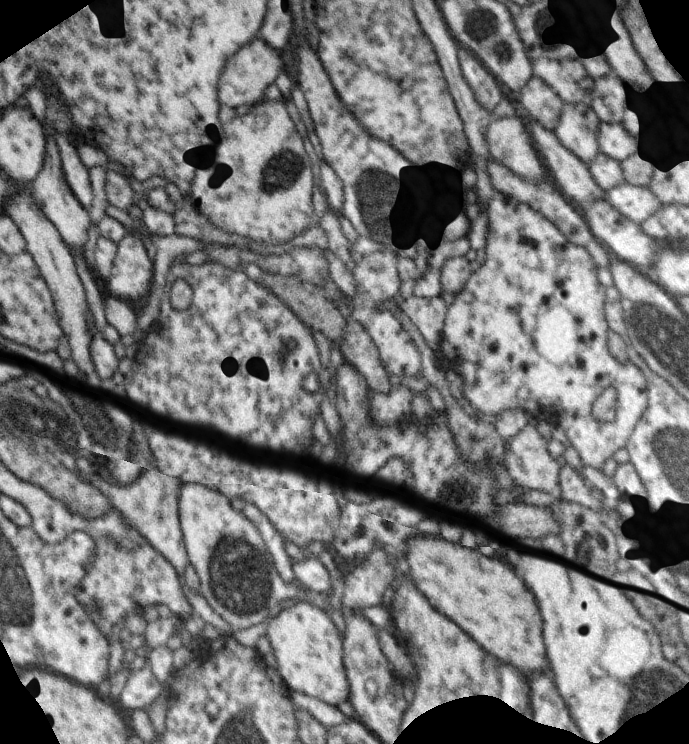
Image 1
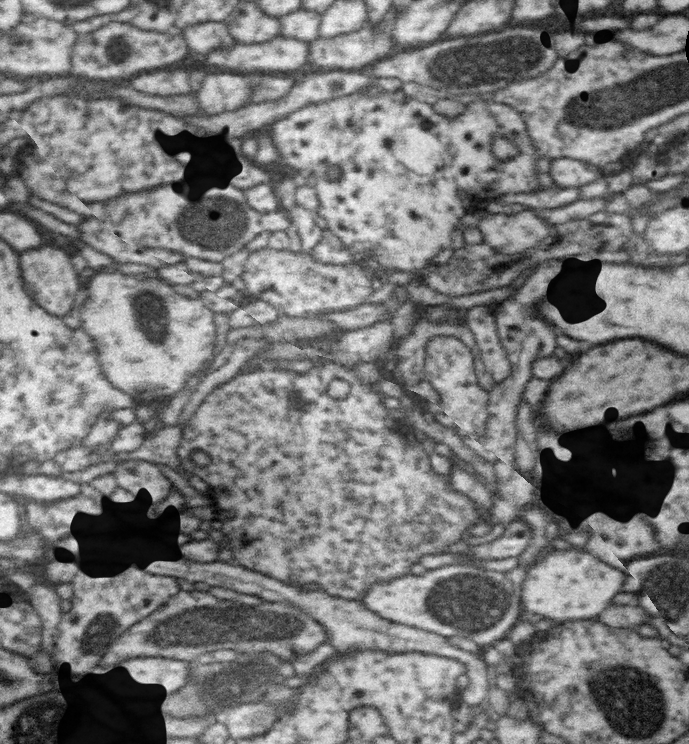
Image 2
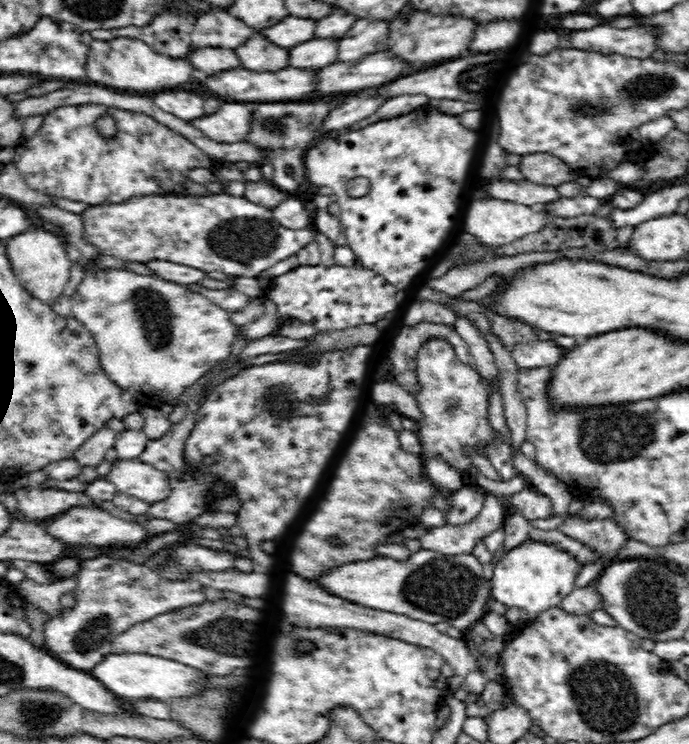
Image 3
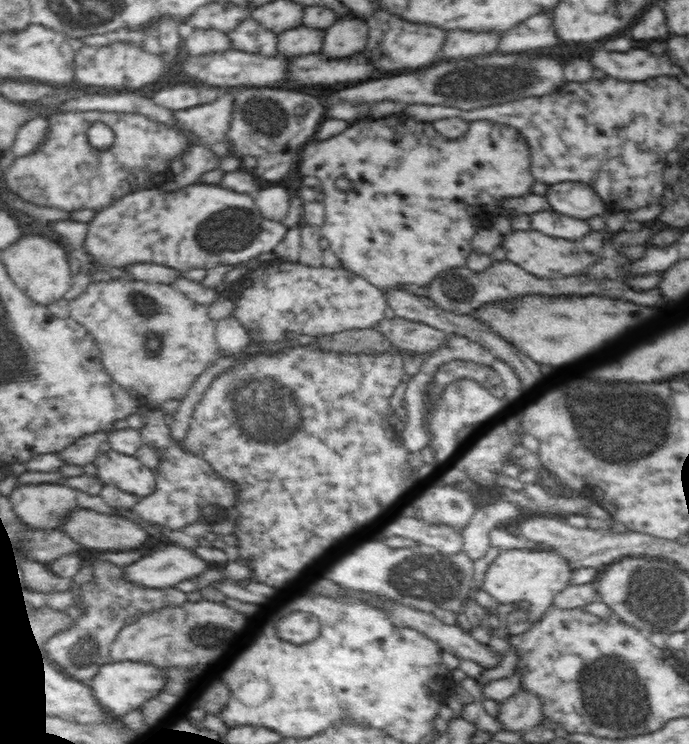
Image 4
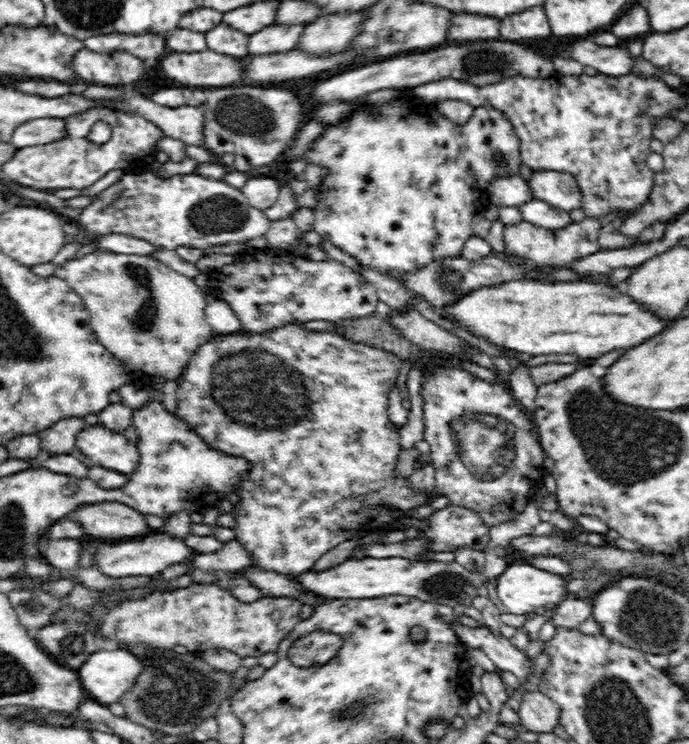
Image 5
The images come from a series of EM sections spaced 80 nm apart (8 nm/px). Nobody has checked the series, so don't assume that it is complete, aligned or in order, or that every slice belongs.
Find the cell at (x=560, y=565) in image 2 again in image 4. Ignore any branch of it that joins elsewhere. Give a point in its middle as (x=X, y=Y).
(x=532, y=576)

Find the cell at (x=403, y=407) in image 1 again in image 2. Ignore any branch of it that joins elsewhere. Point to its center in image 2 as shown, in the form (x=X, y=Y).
(x=311, y=489)

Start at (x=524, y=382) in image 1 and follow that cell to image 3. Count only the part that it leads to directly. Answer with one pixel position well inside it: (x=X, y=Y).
(x=434, y=184)

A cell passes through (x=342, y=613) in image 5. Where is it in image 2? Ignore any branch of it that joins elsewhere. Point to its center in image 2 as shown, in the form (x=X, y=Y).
(x=415, y=691)

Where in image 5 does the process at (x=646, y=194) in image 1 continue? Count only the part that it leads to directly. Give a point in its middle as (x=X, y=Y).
(x=333, y=31)

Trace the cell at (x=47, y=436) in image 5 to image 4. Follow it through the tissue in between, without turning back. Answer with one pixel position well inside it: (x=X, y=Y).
(x=85, y=450)

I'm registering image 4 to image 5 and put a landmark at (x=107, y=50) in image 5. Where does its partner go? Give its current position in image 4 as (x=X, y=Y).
(x=102, y=48)

